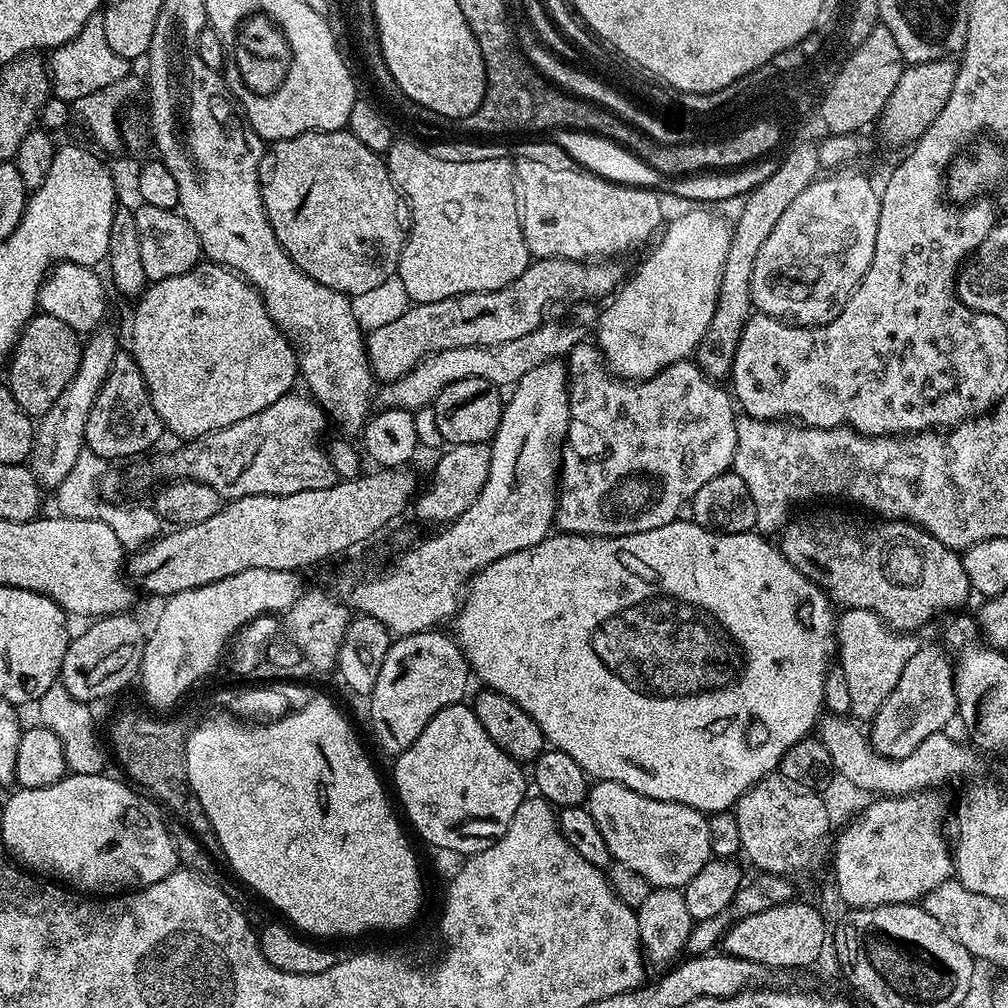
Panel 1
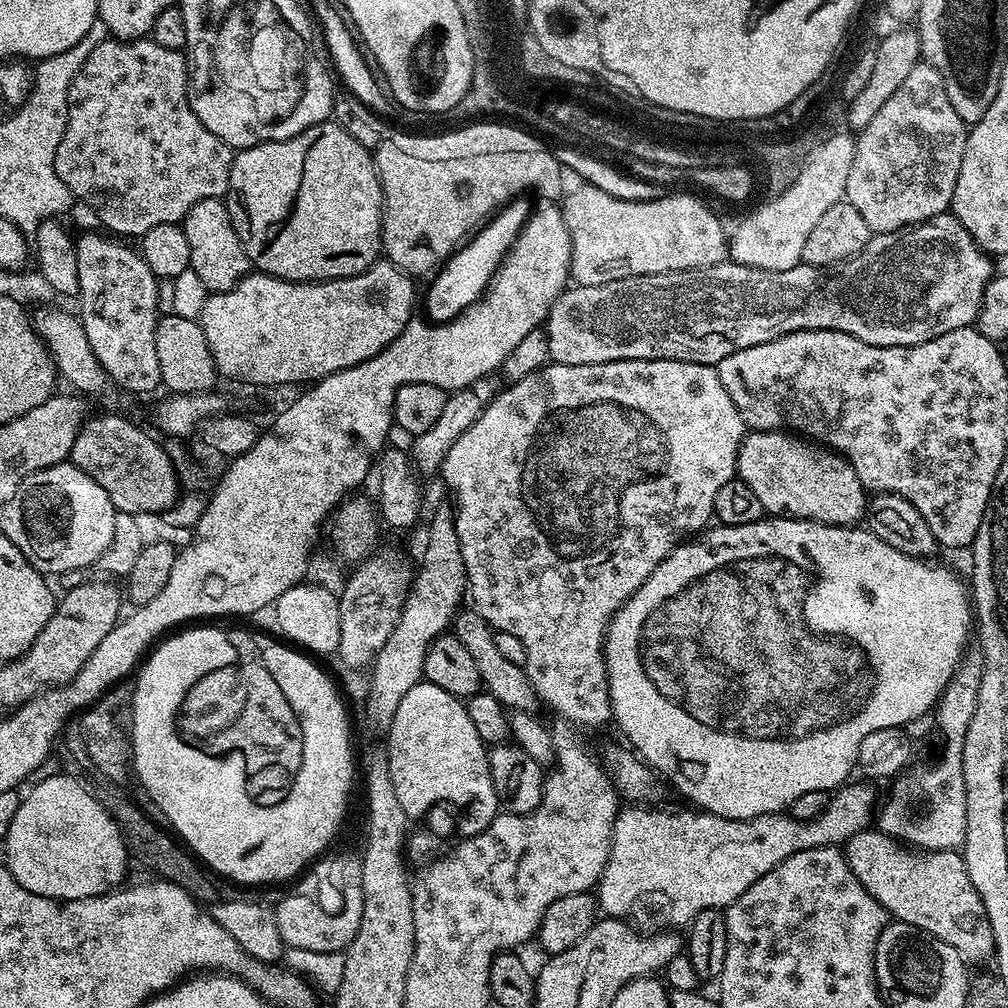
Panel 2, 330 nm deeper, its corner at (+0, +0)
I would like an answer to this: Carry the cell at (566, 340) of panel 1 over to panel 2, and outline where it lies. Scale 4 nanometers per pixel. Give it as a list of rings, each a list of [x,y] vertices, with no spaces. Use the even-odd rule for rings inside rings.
[[[951,211],[938,214],[934,218],[924,220],[920,224],[912,224],[909,228],[899,228],[897,232],[877,232],[869,239],[868,245],[854,256],[849,256],[836,268],[836,272],[827,272],[824,268],[815,268],[814,265],[808,264],[809,262],[802,262],[798,266],[794,266],[790,270],[762,270],[761,268],[751,268],[745,264],[738,264],[735,262],[725,262],[723,264],[715,264],[714,266],[706,266],[705,268],[691,268],[690,270],[678,270],[677,272],[663,272],[662,274],[642,274],[641,276],[631,276],[630,278],[618,278],[614,282],[606,282],[598,286],[586,286],[585,284],[579,286],[569,286],[564,289],[564,293],[560,295],[555,302],[550,306],[548,311],[548,318],[546,321],[546,331],[548,334],[548,359],[553,364],[565,364],[566,366],[588,366],[589,364],[601,364],[602,362],[618,362],[619,360],[681,360],[682,362],[694,362],[695,364],[711,364],[713,366],[722,362],[722,358],[726,358],[730,354],[734,354],[738,350],[746,350],[750,346],[758,346],[762,342],[770,342],[774,338],[782,338],[786,334],[794,334],[795,332],[802,332],[804,330],[838,330],[842,334],[850,334],[854,338],[858,338],[862,342],[866,342],[870,346],[882,346],[883,348],[908,348],[912,344],[921,344],[922,342],[930,342],[934,338],[938,338],[942,334],[950,334],[950,330],[958,330],[959,328],[966,328],[975,325],[976,315],[980,309],[982,302],[982,294],[986,290],[986,286],[993,278],[994,263],[993,257],[987,252],[983,252],[981,248],[976,245],[974,238],[970,238],[970,234],[962,226],[962,222],[958,222],[958,218],[952,215]]]

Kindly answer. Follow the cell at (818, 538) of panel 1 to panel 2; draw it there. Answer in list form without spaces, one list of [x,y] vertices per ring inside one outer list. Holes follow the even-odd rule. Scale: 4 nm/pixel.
[[[787,430],[749,431],[740,443],[736,476],[754,490],[772,518],[813,520],[846,528],[859,525],[866,516],[869,497],[848,459]]]

